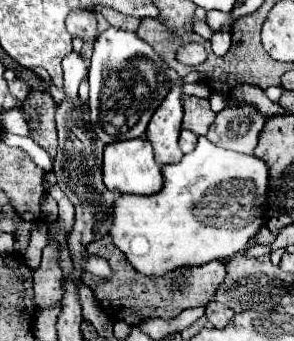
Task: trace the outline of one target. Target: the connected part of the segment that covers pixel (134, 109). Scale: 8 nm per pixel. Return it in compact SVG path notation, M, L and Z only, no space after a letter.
M110 27L100 33L90 63L90 125L94 135L104 143L118 143L142 137L156 107L164 101L170 87L182 79L170 69L154 49L130 31Z

